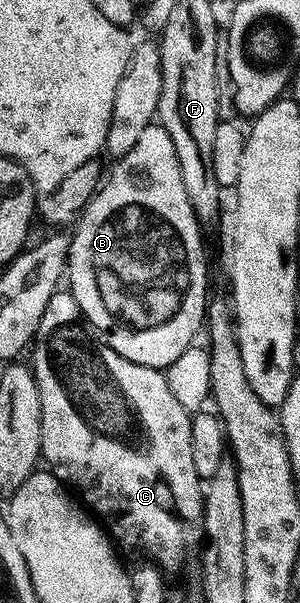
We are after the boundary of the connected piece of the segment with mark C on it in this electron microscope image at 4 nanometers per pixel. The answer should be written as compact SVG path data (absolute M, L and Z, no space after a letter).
M57 292L54 300L50 300L50 308L46 308L46 316L36 334L35 350L34 373L38 392L42 396L42 458L46 466L48 462L47 469L59 482L64 483L65 487L71 488L79 495L83 505L99 519L105 531L114 539L117 547L125 546L126 549L133 550L136 554L149 554L152 557L149 559L165 572L182 569L187 564L192 549L196 545L199 547L206 538L204 530L206 486L198 474L197 465L194 464L193 415L186 408L182 408L182 404L178 404L174 392L170 392L167 373L139 366L118 356L118 352L109 348L92 329L92 325L84 319L82 308L77 304L76 298L71 292Z

